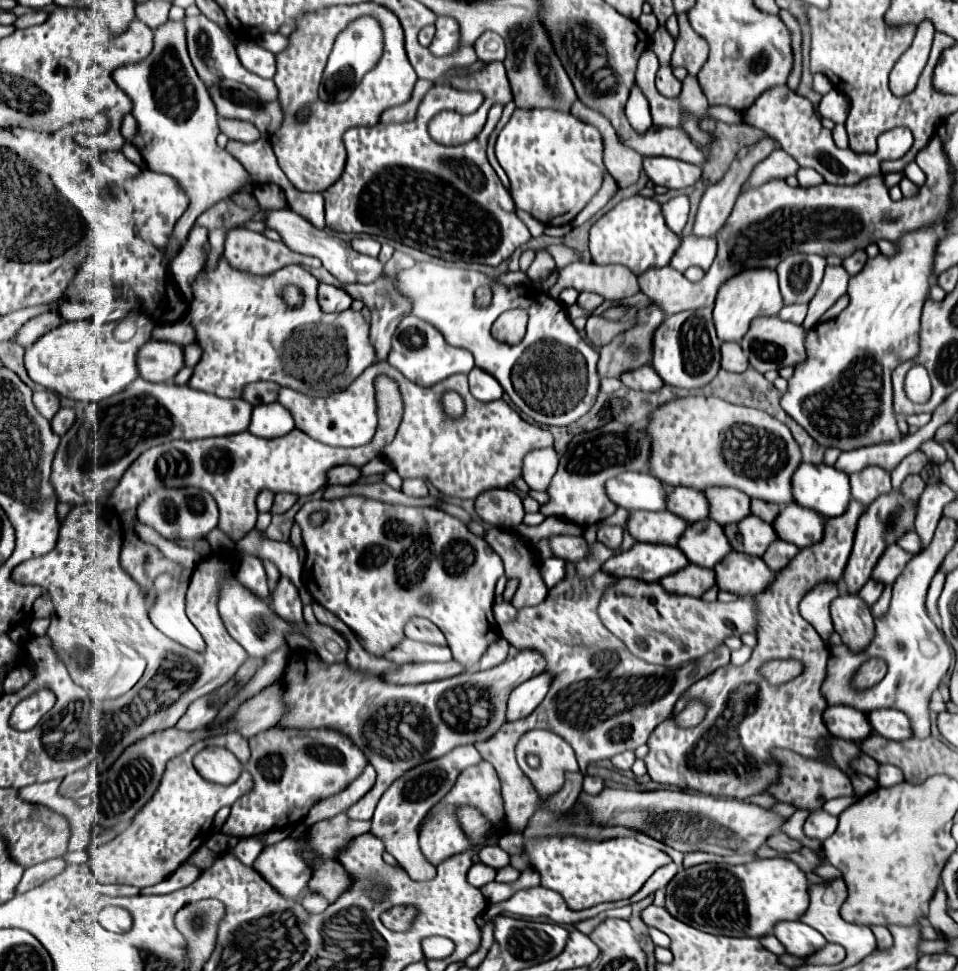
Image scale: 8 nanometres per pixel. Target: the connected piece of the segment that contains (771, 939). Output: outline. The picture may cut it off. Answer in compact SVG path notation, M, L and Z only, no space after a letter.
M768 935L768 937L760 939L760 943L762 943L768 951L772 951L772 953L776 953L776 955L786 955L784 945L780 945L780 941L776 941L776 937L774 937L774 935Z

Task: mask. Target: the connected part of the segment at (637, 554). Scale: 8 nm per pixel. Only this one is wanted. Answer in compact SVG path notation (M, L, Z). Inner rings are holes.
M636 543L630 551L608 559L602 565L602 571L614 577L634 577L652 583L684 569L688 563L690 561L678 547Z

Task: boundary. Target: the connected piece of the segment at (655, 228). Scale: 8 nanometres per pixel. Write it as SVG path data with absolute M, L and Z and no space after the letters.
M634 195L620 201L608 213L604 213L590 227L590 255L596 265L620 263L632 269L632 273L642 275L652 267L666 267L680 247L680 237L672 233L660 213L660 203L653 198Z

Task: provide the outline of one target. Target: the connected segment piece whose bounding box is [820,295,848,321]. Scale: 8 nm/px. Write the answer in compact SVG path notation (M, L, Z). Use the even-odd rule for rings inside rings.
M842 295L842 297L840 297L840 299L838 299L838 301L836 301L836 303L834 303L834 305L820 317L820 321L830 321L830 319L834 319L846 305L848 305L848 297Z

